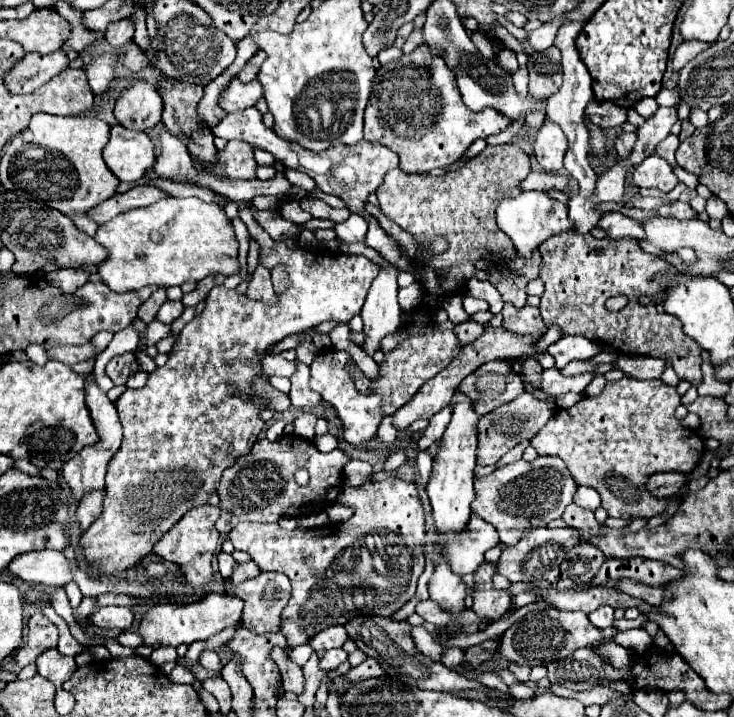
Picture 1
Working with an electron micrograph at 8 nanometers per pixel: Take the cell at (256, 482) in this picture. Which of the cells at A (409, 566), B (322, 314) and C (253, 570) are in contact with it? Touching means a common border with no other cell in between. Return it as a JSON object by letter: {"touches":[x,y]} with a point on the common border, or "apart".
{"A":{"touches":[249,521]},"B":{"touches":[232,464]},"C":"apart"}

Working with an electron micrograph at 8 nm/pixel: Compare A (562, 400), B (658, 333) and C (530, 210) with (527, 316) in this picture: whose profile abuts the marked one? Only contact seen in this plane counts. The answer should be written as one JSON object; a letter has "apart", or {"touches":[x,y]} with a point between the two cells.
{"A":"apart","B":{"touches":[541,318]},"C":"apart"}

